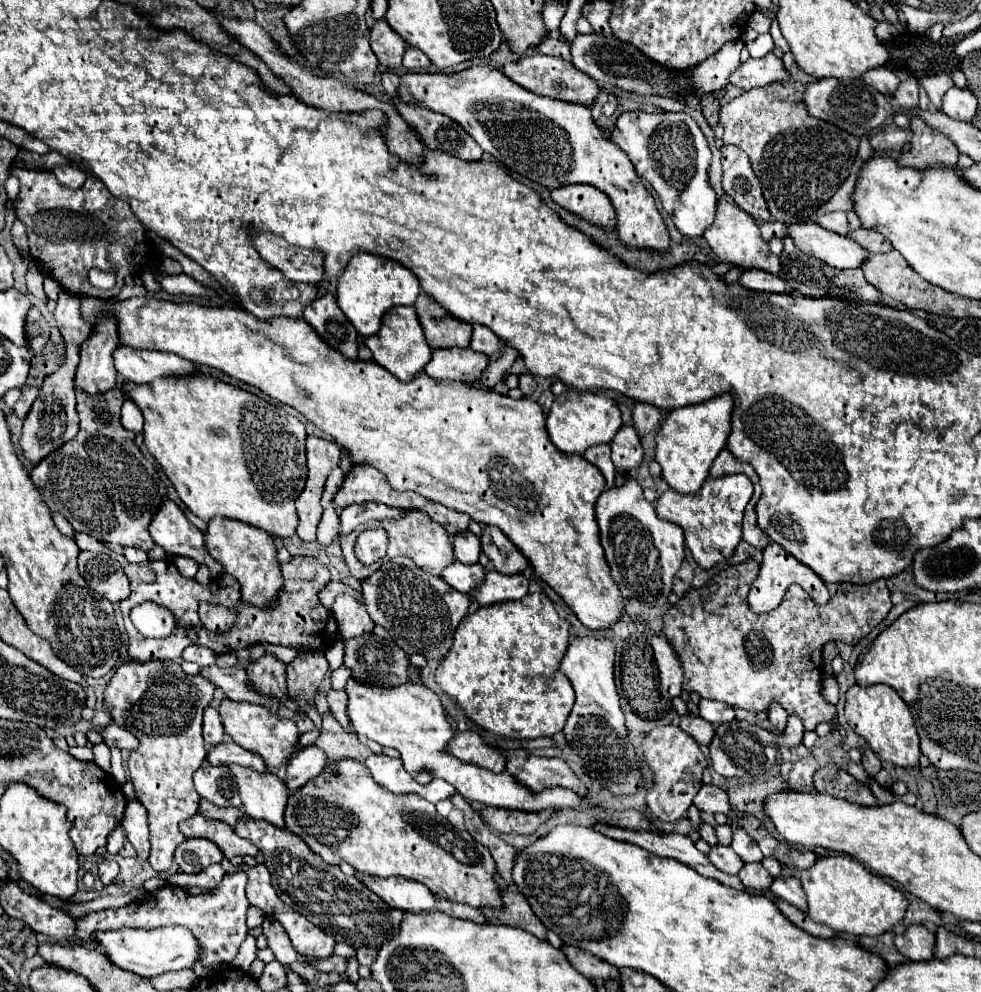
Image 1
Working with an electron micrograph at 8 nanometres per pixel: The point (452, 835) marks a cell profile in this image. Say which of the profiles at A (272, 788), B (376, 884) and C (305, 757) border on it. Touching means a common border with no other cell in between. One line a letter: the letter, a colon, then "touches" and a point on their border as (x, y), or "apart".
A: touches (284, 811)
B: touches (423, 885)
C: touches (311, 780)

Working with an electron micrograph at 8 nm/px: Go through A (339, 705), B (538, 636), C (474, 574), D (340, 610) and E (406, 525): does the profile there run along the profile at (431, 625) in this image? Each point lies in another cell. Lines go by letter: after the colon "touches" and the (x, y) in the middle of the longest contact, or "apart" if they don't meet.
A: apart
B: touches (452, 639)
C: touches (451, 586)
D: touches (369, 614)
E: touches (415, 564)

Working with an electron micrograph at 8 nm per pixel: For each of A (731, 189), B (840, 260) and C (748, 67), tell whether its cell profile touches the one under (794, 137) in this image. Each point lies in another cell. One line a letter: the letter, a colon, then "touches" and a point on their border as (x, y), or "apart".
A: touches (755, 175)
B: touches (798, 221)
C: touches (766, 85)

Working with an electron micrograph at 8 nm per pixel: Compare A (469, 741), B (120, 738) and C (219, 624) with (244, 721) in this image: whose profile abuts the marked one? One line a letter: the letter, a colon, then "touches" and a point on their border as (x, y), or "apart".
A: apart
B: apart
C: apart

